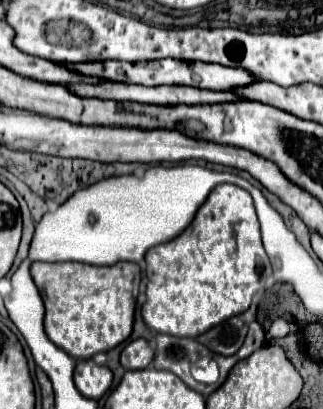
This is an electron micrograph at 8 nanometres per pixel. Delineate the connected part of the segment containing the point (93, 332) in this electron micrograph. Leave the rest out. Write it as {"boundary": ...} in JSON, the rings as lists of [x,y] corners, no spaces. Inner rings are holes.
{"boundary":[[[33,262],[31,276],[45,304],[45,334],[69,356],[87,360],[129,338],[141,282],[141,268],[137,264],[119,262],[113,266],[89,266],[79,262]]]}

